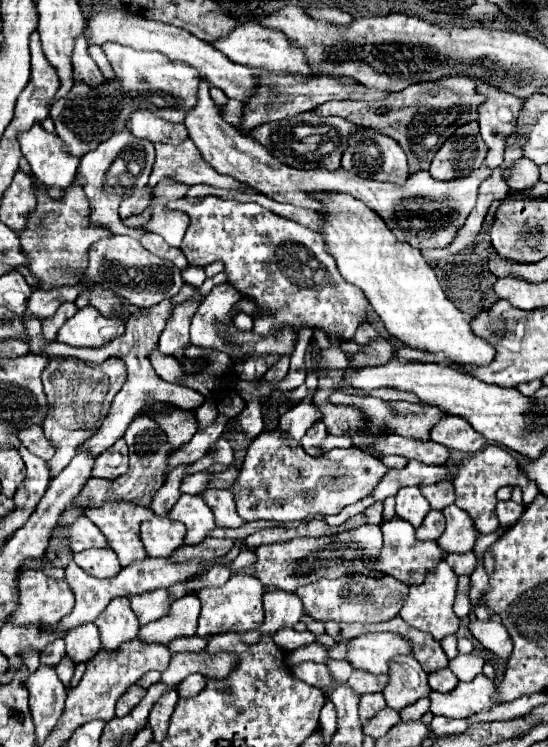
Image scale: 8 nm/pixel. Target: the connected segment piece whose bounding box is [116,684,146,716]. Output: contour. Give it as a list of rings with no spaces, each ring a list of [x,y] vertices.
[[[132,684],[132,688],[128,688],[128,692],[124,692],[124,696],[116,702],[116,716],[124,716],[128,714],[142,698],[144,698],[146,690],[138,684]]]

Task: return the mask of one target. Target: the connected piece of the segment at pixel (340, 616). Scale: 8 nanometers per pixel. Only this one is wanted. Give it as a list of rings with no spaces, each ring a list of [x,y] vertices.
[[[340,576],[336,580],[320,578],[300,590],[296,590],[300,600],[304,602],[306,614],[314,620],[334,620],[334,622],[386,622],[398,616],[402,602],[408,594],[408,586],[392,576],[384,576],[380,580],[368,576]]]

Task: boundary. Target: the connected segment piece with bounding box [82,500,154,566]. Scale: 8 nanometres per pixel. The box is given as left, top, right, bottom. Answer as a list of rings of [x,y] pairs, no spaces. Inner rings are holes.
[[[108,500],[100,506],[82,508],[82,514],[88,516],[100,532],[106,536],[108,546],[118,554],[122,566],[132,564],[134,560],[144,560],[146,552],[140,542],[140,522],[152,518],[150,508],[140,508],[140,504]]]

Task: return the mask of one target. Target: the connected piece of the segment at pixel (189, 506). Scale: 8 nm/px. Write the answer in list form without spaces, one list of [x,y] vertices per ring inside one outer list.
[[[180,494],[176,506],[168,512],[168,518],[186,524],[186,544],[198,544],[214,528],[214,514],[198,494]]]

